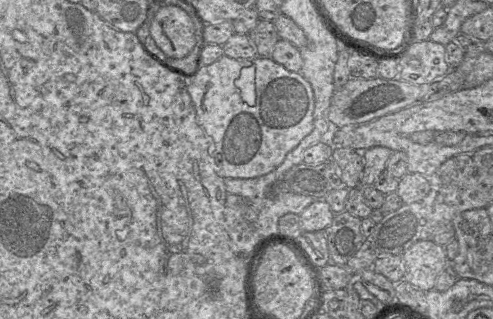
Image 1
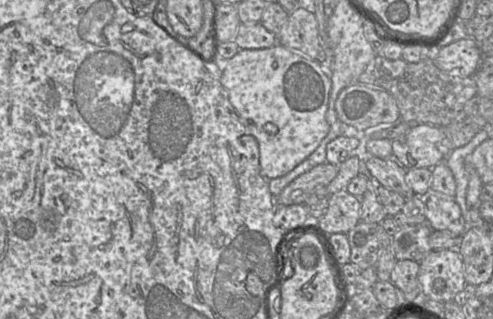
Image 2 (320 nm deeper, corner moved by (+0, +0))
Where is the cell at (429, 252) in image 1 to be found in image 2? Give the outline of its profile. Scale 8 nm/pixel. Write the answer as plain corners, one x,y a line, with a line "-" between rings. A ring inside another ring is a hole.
457,248
432,250
419,262
418,280
424,297
439,302
453,301
467,284

